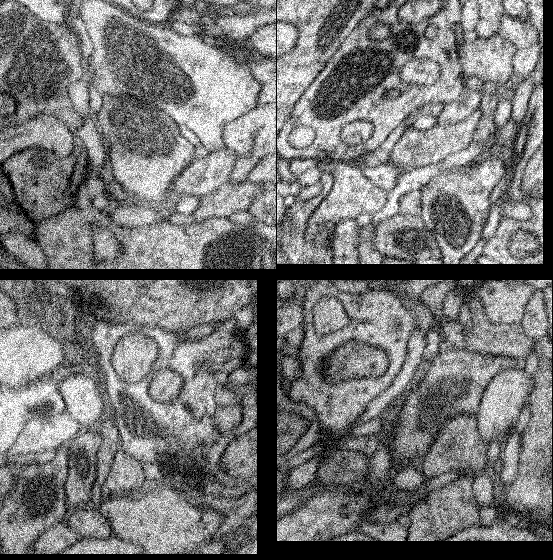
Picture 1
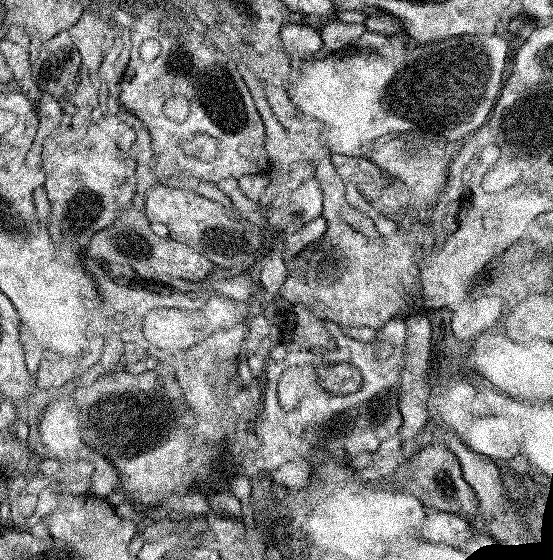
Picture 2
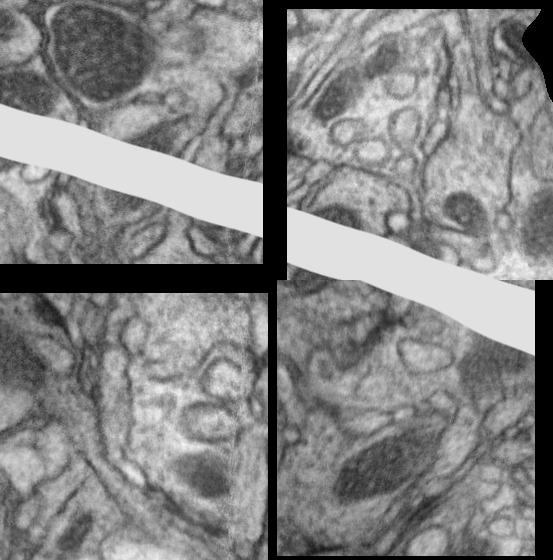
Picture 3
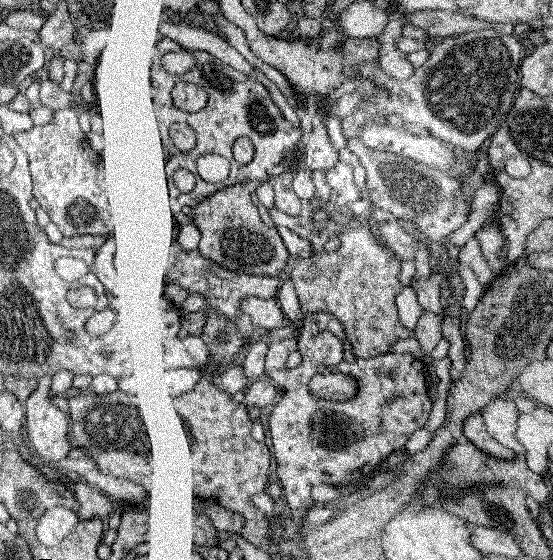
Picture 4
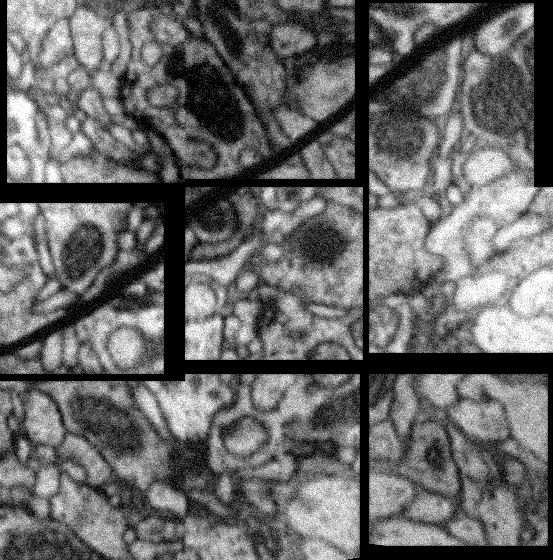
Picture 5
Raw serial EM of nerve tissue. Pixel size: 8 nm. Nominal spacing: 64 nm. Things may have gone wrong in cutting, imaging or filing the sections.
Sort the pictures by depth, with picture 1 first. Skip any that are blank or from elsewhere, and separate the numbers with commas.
1, 5, 2, 3, 4

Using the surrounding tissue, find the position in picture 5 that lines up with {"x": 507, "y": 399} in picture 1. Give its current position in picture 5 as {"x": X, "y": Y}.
{"x": 32, "y": 417}

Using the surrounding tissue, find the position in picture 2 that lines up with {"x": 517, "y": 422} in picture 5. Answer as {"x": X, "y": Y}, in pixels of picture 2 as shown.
{"x": 525, "y": 439}

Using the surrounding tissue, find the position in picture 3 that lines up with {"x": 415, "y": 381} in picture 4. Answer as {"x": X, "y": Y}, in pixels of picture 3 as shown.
{"x": 131, "y": 410}

